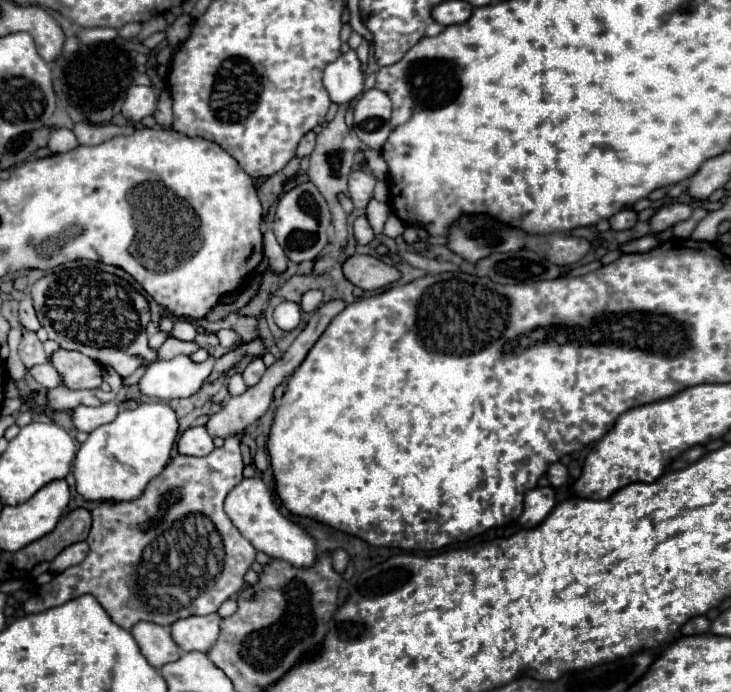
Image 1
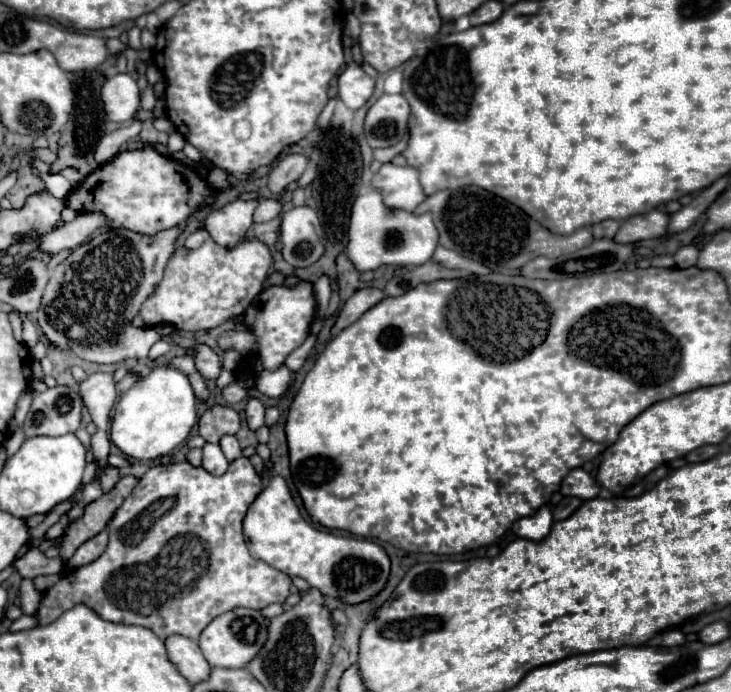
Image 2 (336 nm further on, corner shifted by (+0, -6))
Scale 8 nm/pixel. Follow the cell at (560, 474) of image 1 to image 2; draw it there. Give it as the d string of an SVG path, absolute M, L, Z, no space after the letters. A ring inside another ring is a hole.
M572 469L564 477L560 491L562 491L562 495L574 495L580 499L594 499L594 497L598 497L600 485L584 469Z

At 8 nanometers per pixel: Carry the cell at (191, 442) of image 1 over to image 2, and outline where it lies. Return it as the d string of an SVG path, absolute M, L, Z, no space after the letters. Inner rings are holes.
M206 443L204 445L204 457L202 457L202 467L212 473L212 475L222 475L226 473L228 469L228 461L220 449L220 445L212 445L212 443Z

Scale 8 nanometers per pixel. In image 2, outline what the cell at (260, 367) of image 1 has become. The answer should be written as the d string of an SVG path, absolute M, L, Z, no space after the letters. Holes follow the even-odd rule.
M250 399L246 405L246 423L250 431L256 431L264 425L264 407L258 399Z

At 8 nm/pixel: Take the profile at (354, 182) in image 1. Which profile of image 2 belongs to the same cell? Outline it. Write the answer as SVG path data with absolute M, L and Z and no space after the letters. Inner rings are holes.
M382 165L382 169L374 175L372 185L382 191L384 203L390 209L414 211L428 197L418 181L418 171L410 165Z

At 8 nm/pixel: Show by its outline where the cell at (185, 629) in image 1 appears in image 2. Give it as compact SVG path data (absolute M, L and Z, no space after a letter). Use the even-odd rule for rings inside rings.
M238 607L238 609L232 609L228 613L222 613L220 617L216 617L202 631L198 643L200 643L200 649L206 657L206 661L212 667L242 669L242 667L248 667L248 663L252 661L252 657L256 657L256 653L260 653L266 639L268 639L268 619L262 617L260 611ZM262 627L264 627L264 635L262 635Z

